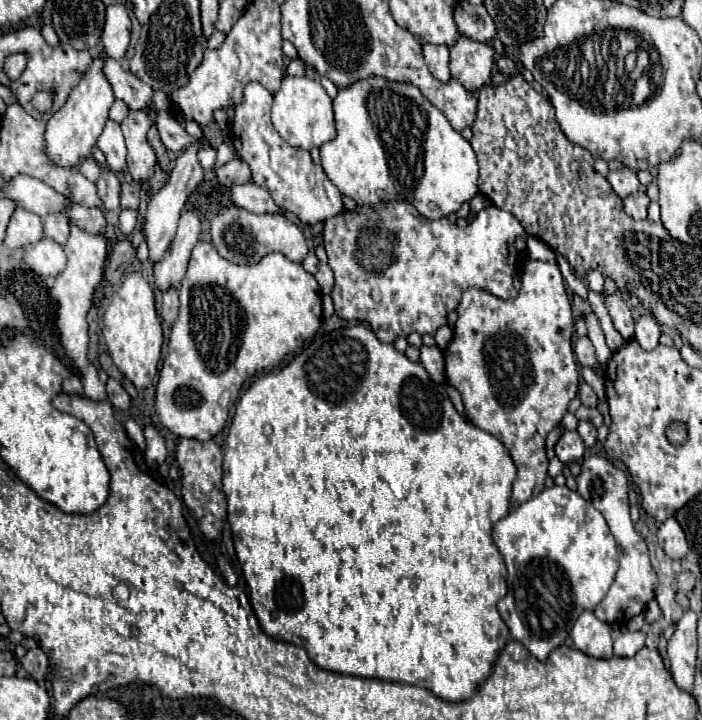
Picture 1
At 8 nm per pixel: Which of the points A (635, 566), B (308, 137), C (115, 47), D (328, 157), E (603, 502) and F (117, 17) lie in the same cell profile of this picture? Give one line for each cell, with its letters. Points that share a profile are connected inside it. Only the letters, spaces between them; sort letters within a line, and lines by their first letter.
A E
B
C F
D

